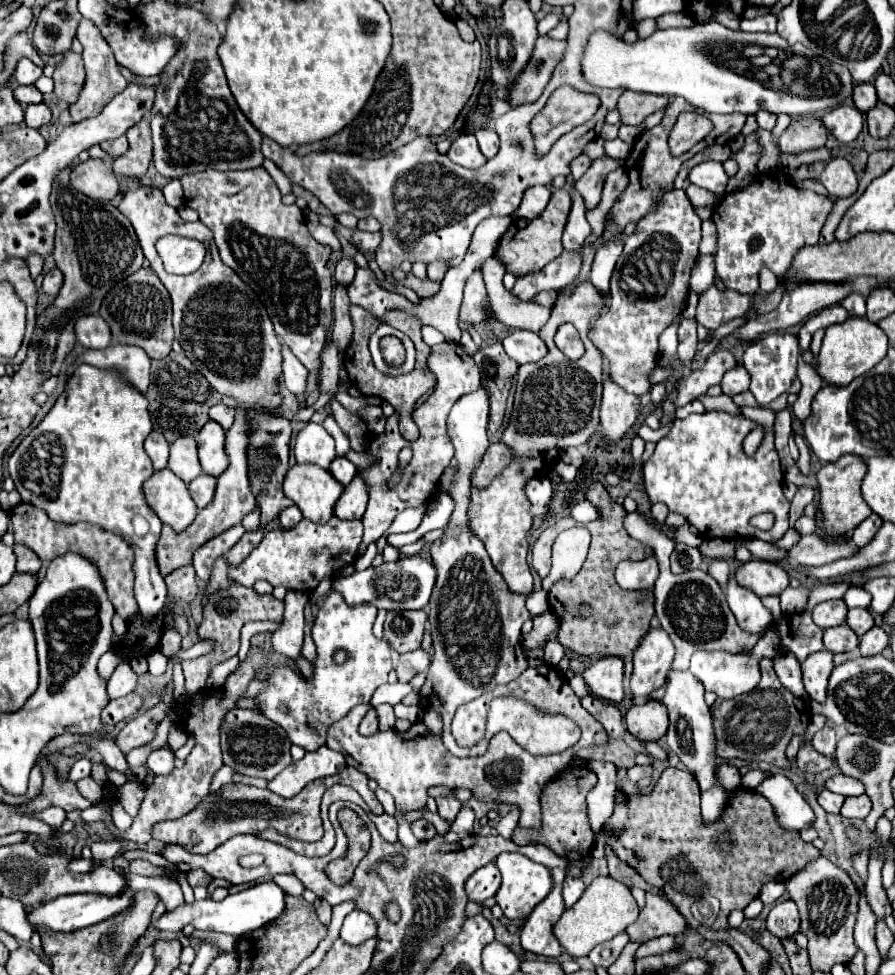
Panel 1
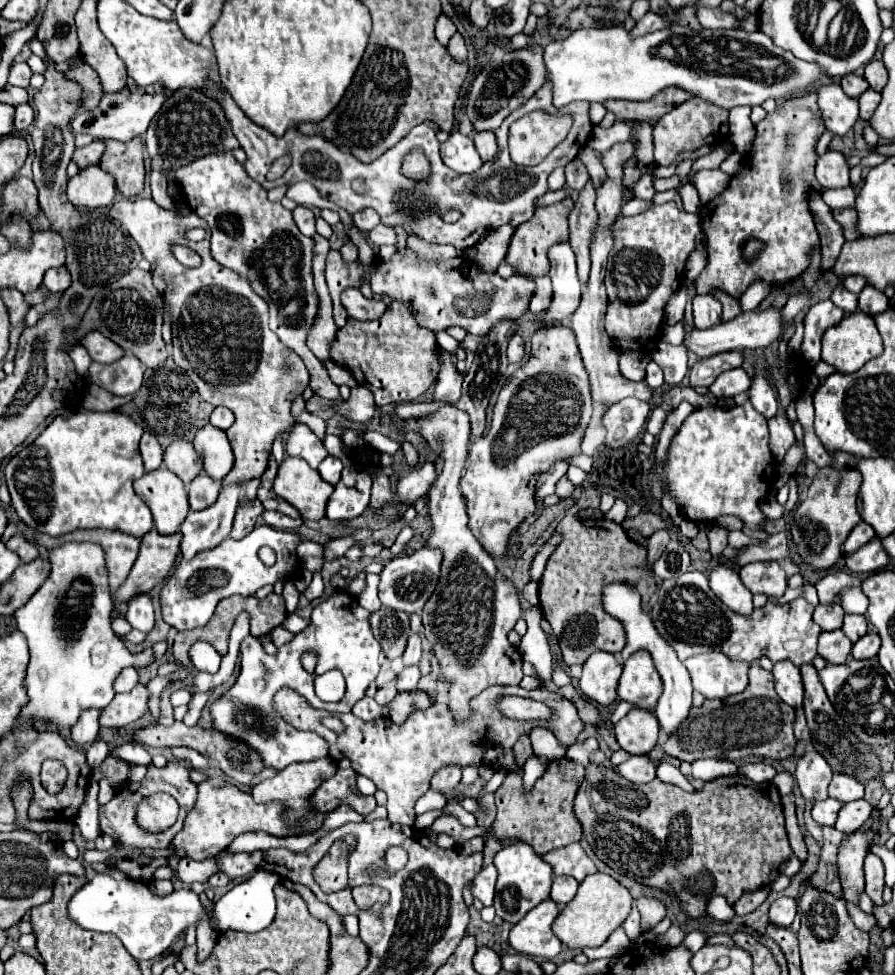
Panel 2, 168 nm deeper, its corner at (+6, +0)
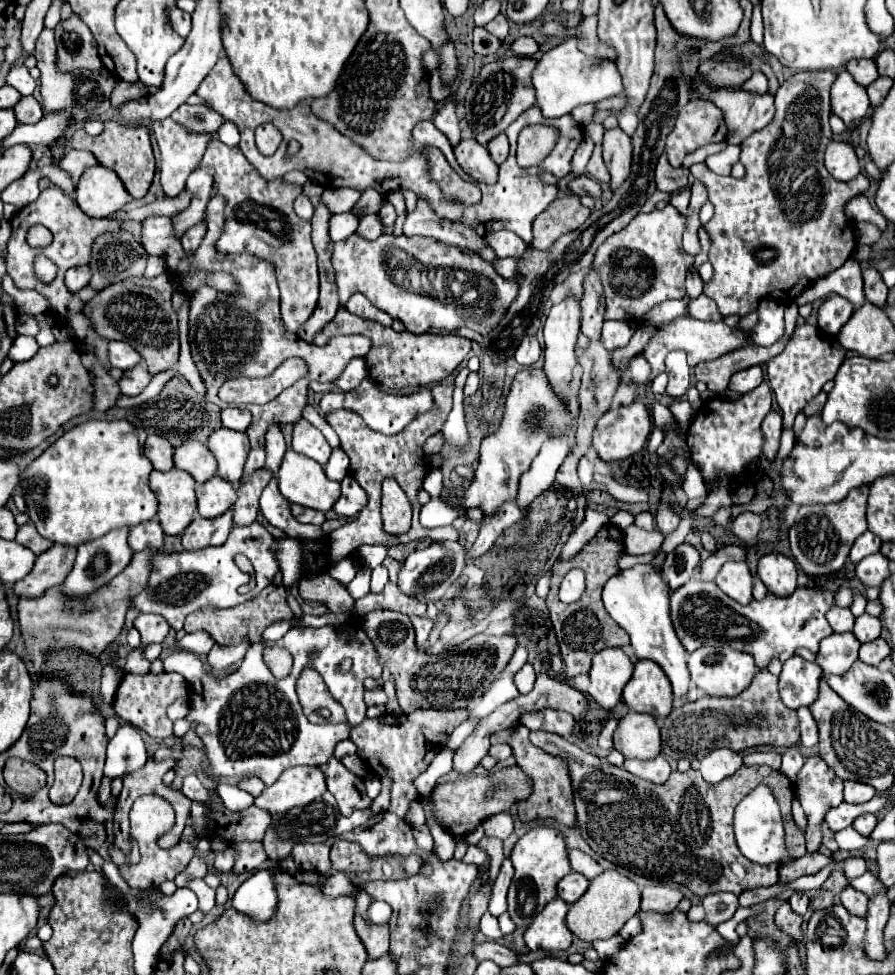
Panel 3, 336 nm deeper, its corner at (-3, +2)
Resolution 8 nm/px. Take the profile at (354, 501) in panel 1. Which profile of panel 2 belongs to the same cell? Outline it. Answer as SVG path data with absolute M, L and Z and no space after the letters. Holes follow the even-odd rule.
M344 468L340 482L326 506L326 518L350 520L360 516L370 502L370 476L362 468Z

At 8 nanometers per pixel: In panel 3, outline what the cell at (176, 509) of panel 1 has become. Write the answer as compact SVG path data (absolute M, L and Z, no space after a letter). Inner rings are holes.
M171 468L169 472L153 470L149 486L159 500L157 518L165 534L181 534L197 514L193 476L179 468Z

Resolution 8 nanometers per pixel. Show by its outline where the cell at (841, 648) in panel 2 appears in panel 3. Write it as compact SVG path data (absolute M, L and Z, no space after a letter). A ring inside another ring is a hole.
M831 634L823 638L817 652L817 664L823 668L823 674L845 674L851 664L857 660L861 642L849 634Z

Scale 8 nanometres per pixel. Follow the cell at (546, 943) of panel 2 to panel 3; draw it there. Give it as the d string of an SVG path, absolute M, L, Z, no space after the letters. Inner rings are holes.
M561 898L551 900L531 922L531 926L525 930L525 944L529 950L567 950L571 946L573 934L567 928L565 916L567 916L569 904Z

